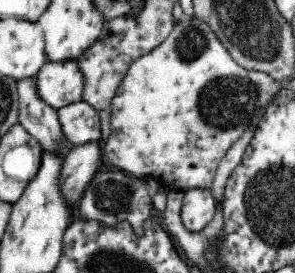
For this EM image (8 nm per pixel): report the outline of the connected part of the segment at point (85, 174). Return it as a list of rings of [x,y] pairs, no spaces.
[[[86,141],[79,145],[74,145],[67,153],[67,158],[64,160],[63,170],[63,191],[67,196],[70,204],[74,204],[76,200],[80,200],[84,189],[88,183],[93,179],[96,172],[99,171],[99,164],[104,160],[104,149],[98,141]]]

